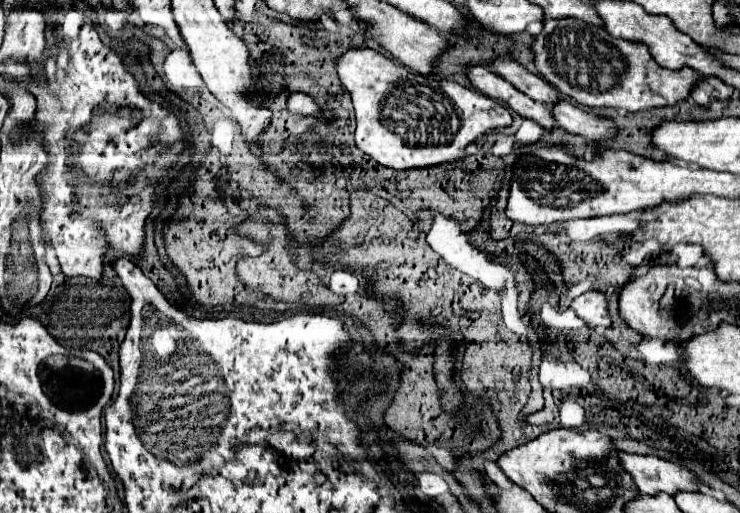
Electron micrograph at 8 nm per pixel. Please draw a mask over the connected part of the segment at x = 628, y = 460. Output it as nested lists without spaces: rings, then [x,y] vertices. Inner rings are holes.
[[[618,452],[618,462],[622,462],[622,468],[634,478],[634,484],[642,494],[676,494],[676,490],[698,490],[698,480],[692,472],[662,458]]]

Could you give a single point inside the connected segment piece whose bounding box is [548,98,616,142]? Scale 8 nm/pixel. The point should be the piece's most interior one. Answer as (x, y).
(567, 116)

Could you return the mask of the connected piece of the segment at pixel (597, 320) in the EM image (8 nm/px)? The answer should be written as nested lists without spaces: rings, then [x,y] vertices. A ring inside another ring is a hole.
[[[584,292],[578,298],[574,298],[568,308],[574,310],[592,328],[602,330],[602,328],[610,326],[606,300],[604,300],[604,294],[600,294],[600,292]]]

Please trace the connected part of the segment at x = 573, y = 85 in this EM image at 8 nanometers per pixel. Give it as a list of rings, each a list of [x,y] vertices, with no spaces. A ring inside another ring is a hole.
[[[574,18],[544,20],[542,32],[534,36],[530,44],[530,52],[536,70],[546,82],[562,96],[594,108],[610,106],[638,112],[654,106],[674,106],[690,94],[694,82],[700,78],[700,74],[688,66],[682,66],[682,70],[666,70],[650,58],[646,46],[626,42],[624,38],[614,40],[604,28]]]

